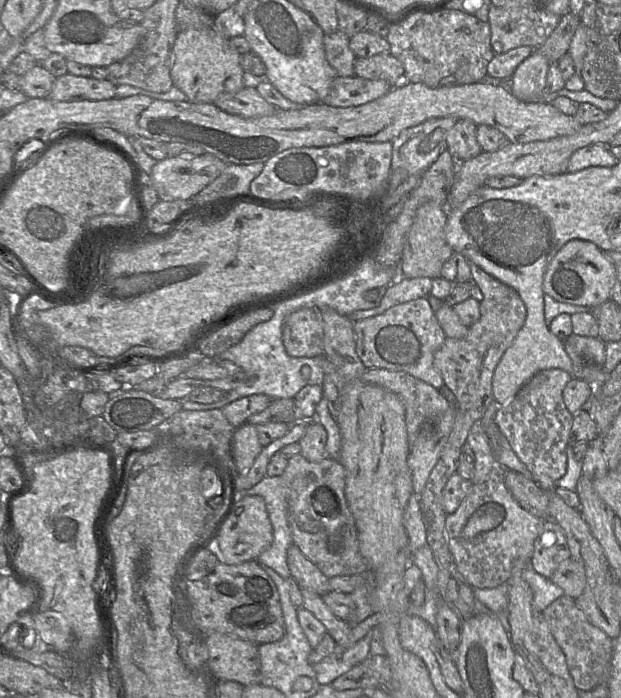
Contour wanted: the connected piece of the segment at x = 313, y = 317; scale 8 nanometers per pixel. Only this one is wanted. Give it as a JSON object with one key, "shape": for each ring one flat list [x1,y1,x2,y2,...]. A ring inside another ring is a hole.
{"shape":[[318,307,300,308,290,313,282,326,285,350,292,357,324,355,322,310]]}

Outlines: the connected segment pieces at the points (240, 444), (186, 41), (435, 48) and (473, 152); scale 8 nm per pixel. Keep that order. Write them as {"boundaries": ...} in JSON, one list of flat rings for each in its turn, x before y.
{"boundaries":[[[244,423,232,438,232,454,239,474,247,474,262,450,255,425]],[[186,29,178,31,173,49,170,76,173,84,193,103,213,103,222,93,235,93,244,87,244,70,240,64,240,53,234,50,229,39,220,36,214,29]],[[445,9,434,14,416,13,404,22,390,26,386,39,390,44,390,53,404,66,406,82,422,83,430,88,478,83,487,76,488,64,495,56,489,23,459,10]],[[458,120,448,132,447,150,458,162,475,158,482,152,476,134,477,125,471,120]]]}

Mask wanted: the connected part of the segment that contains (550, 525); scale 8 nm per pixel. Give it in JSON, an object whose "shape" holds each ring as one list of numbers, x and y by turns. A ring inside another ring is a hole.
{"shape":[[544,520,542,530,534,542,530,566,551,580,558,566,571,558,570,548,563,529,553,520]]}

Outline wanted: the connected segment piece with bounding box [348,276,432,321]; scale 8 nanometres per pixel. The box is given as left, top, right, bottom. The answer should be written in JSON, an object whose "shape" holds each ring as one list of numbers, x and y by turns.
{"shape":[[399,276,397,280,387,287,384,296,376,307,366,310,356,310,348,317,352,321,358,321,382,314,387,309,397,304,405,303,421,297,427,297,430,294,431,289,432,278,406,278]]}

